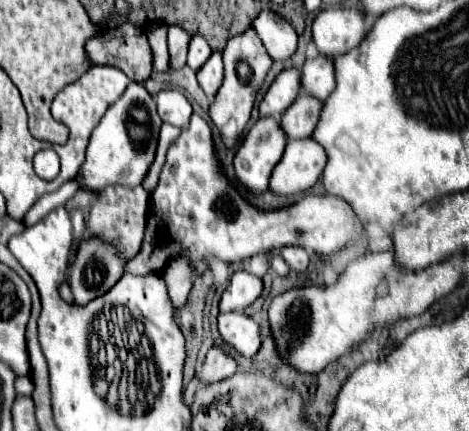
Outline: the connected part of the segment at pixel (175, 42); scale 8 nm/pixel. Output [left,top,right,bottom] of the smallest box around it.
[169,25,191,69]

